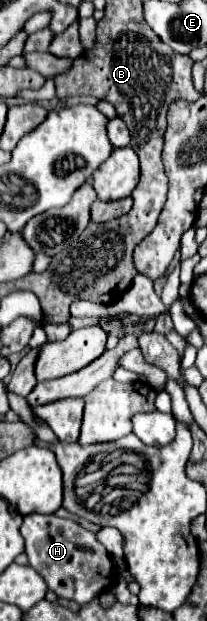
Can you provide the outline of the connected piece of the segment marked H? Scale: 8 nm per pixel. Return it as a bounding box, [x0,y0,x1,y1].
[20,514,114,604]

